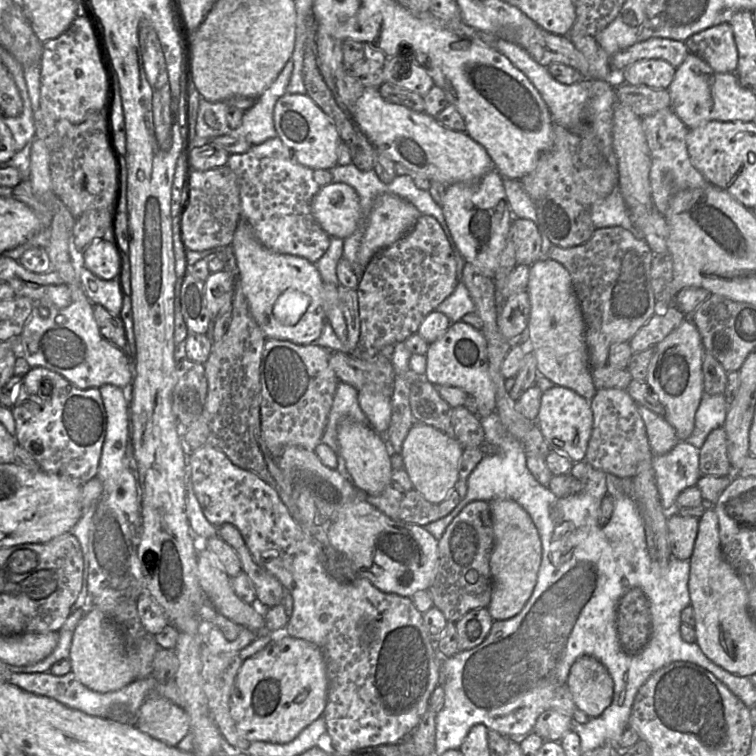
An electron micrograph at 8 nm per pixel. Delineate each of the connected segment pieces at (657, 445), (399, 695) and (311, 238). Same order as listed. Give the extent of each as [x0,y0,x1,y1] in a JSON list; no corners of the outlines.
[[638,405,680,455],[189,445,441,754],[226,137,333,263]]

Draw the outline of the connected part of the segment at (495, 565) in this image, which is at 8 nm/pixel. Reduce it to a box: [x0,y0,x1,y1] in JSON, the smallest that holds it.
[486,499,542,620]

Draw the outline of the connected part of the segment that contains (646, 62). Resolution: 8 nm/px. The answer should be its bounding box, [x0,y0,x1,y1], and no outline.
[619,59,676,89]

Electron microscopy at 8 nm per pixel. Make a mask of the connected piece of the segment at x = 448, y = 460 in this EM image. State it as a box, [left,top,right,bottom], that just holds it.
[401,423,463,504]

